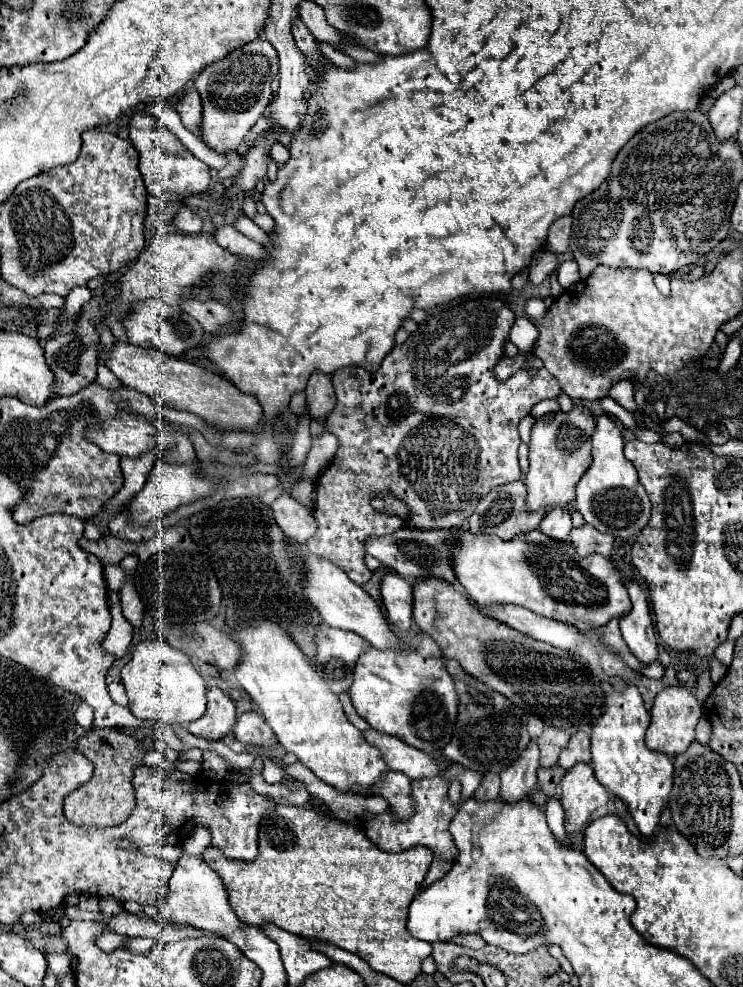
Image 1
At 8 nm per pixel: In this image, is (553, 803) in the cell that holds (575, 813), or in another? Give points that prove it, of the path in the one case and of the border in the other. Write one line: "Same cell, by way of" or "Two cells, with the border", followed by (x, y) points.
Two cells, with the border (558, 796), (565, 812), (565, 831), (567, 837), (569, 838), (570, 845)

